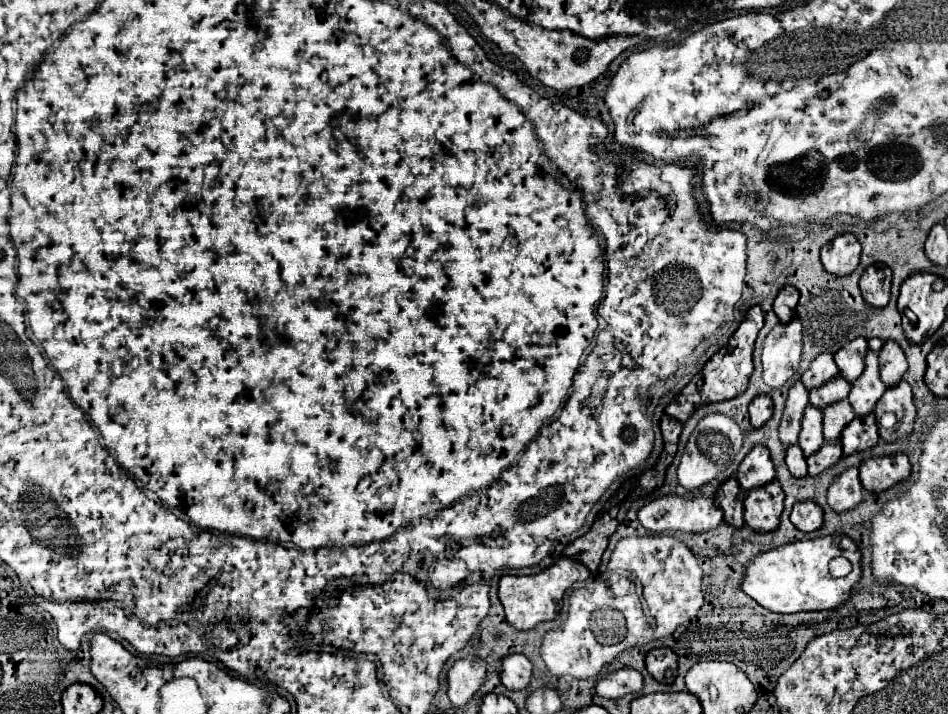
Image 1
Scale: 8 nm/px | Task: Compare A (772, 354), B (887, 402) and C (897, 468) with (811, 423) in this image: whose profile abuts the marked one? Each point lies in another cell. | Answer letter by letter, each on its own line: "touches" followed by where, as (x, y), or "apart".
A: apart
B: apart
C: apart

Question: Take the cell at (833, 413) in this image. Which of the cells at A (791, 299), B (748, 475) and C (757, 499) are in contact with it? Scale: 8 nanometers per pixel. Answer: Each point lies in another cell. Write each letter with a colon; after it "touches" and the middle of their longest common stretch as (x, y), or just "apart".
A: apart
B: apart
C: apart

